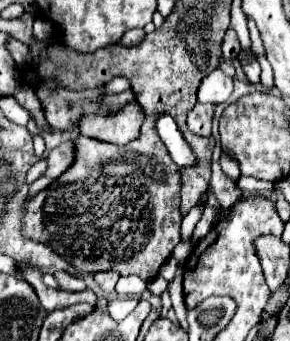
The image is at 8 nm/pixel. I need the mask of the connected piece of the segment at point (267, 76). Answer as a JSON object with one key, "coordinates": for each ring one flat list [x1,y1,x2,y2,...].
{"coordinates":[[256,57,256,59,258,59,258,63,260,63,260,67,262,67,262,81,260,81,260,83,262,83,264,87,272,89,272,87,274,87,274,71,272,71,268,59,266,59,266,57]]}

